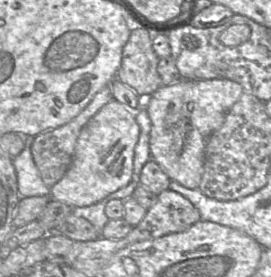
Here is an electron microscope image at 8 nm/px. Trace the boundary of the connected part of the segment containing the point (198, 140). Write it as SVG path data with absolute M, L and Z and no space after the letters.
M180 79L160 86L147 98L151 158L170 180L188 189L198 189L204 172L207 140L222 126L227 112L243 93L239 83L228 79Z

